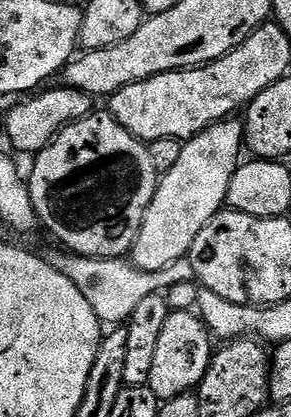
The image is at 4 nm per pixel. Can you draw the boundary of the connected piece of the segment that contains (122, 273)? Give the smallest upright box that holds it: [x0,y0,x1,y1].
[50,251,193,327]

